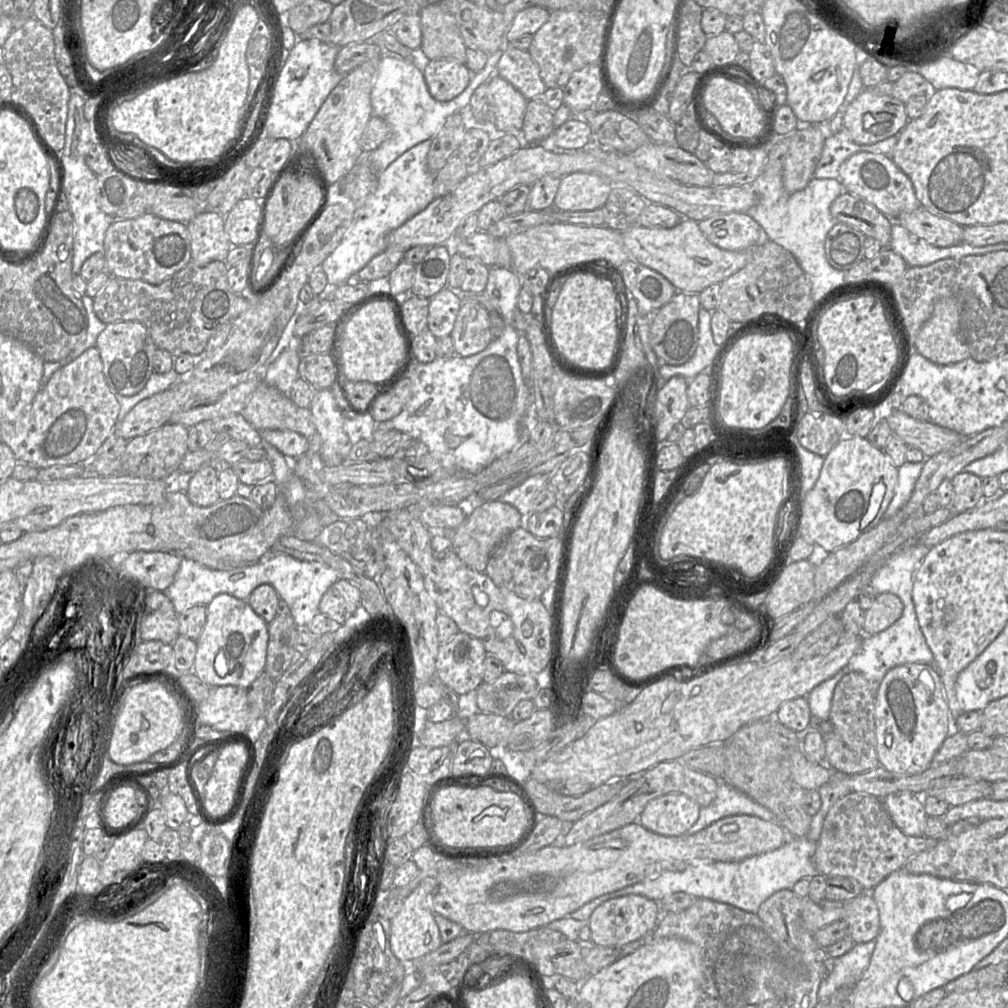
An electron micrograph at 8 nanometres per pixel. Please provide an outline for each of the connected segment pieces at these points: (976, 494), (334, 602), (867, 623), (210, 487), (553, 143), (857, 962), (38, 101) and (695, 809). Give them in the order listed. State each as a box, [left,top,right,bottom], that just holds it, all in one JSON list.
[[948,472,982,515],[319,580,361,624],[864,592,903,636],[186,465,220,507],[540,117,593,151],[818,941,876,1001],[3,15,70,152],[638,793,700,836]]

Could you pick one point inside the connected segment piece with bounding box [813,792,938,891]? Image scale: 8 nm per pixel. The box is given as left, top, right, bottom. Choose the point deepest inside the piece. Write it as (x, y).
(858, 840)

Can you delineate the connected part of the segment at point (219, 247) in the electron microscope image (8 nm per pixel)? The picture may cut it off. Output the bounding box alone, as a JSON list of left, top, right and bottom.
[187,211,232,266]

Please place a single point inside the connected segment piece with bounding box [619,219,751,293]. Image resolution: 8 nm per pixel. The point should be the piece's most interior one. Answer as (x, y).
(683, 254)

